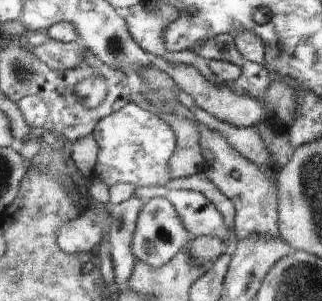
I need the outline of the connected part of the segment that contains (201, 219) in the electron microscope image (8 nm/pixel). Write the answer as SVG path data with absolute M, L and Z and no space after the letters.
M139 186L135 188L134 196L141 200L156 197L168 199L193 238L215 236L226 243L237 237L230 233L230 227L226 227L224 217L202 193L165 186Z

